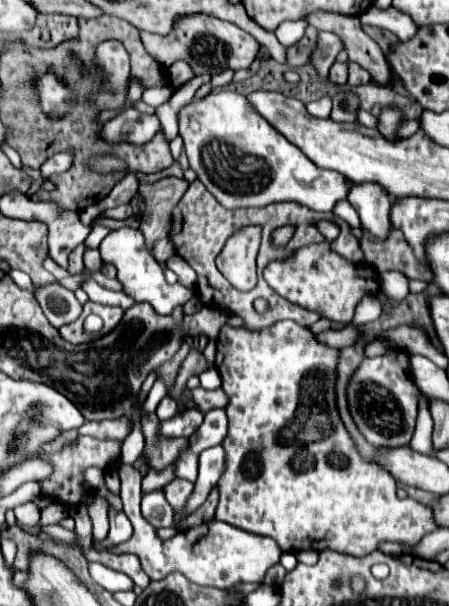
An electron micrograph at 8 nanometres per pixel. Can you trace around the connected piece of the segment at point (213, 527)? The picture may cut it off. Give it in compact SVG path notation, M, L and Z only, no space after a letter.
M132 408L131 420L134 428L130 436L124 440L122 456L120 456L122 466L118 468L120 480L122 480L120 498L124 504L124 514L130 518L130 522L134 526L134 536L126 542L126 550L136 554L142 560L142 570L150 576L150 580L162 580L172 572L180 572L180 574L186 574L186 578L190 582L200 584L200 586L212 586L212 588L232 588L242 582L262 582L266 570L272 564L276 564L282 554L280 546L268 536L244 532L244 530L224 524L220 520L208 520L202 526L198 526L196 540L190 540L188 532L178 532L176 536L172 536L168 540L162 540L156 534L156 528L152 528L152 524L140 512L142 474L134 468L134 462L144 452L144 436L136 408Z

